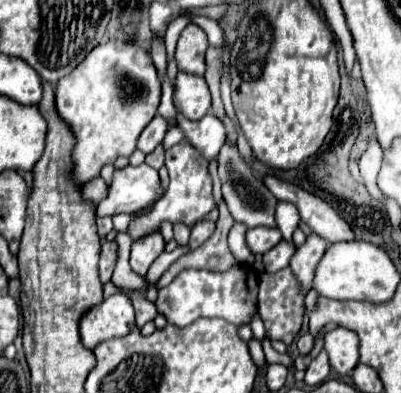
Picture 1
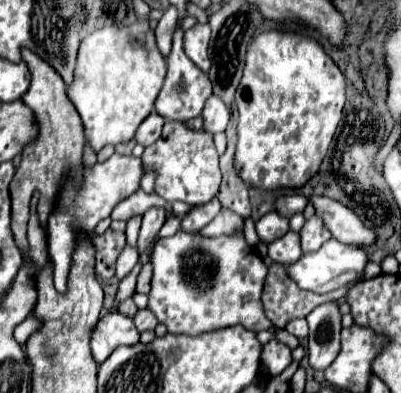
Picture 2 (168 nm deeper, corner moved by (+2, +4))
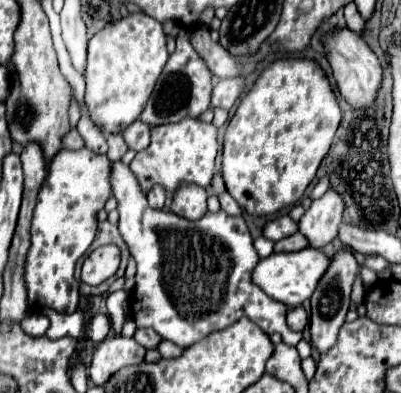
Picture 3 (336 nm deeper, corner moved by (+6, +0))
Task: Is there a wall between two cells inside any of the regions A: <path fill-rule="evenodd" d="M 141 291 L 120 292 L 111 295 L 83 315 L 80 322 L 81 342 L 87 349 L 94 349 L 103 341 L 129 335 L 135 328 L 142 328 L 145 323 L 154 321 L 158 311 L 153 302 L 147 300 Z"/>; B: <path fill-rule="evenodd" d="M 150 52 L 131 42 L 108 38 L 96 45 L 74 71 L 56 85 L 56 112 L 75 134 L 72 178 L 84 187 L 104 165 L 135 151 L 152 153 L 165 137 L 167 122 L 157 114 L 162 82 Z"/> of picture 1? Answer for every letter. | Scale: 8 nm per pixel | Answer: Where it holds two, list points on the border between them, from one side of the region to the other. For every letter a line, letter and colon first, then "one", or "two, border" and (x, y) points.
A: two, border (127, 293), (133, 308), (136, 327)
B: two, border (156, 113), (138, 135), (136, 148)

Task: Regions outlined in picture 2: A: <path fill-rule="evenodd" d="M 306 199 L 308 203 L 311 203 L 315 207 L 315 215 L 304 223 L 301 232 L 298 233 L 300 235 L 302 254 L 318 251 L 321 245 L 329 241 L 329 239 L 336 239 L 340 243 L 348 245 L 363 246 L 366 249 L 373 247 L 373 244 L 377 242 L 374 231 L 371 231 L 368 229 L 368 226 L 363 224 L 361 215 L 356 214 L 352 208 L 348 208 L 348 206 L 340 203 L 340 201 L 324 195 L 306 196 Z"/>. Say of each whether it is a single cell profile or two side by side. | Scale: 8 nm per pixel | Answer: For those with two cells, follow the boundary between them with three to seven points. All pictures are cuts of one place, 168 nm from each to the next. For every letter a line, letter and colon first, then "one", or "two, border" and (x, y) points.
A: two, border (314, 215), (321, 220), (332, 238)

